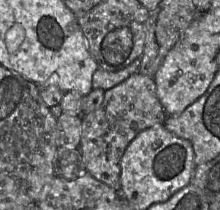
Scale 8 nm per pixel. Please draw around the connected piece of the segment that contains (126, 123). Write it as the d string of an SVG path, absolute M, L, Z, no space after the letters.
M139 72L105 90L101 105L81 117L79 149L85 170L96 180L120 193L120 162L127 146L141 131L155 125L163 125L166 116L157 97L154 79Z

